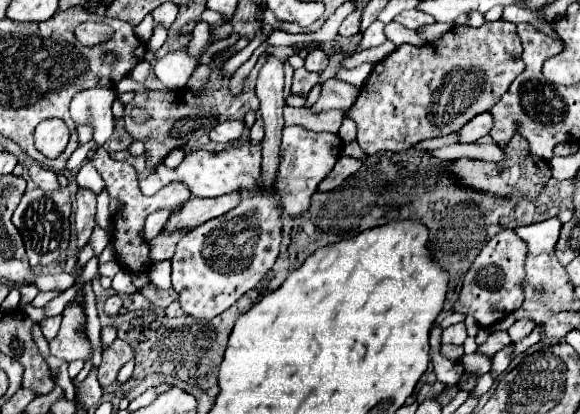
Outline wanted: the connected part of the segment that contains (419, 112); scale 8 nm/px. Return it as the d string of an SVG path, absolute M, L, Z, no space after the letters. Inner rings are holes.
M504 19L486 21L478 29L472 29L468 25L458 25L456 31L448 31L440 39L426 43L422 47L416 45L396 47L386 59L374 65L370 77L366 79L358 95L358 101L348 109L348 113L338 109L312 113L312 107L284 105L284 125L302 125L302 127L308 125L314 131L338 133L342 117L348 115L358 125L358 137L364 137L366 155L374 155L378 151L406 151L408 147L414 147L418 141L460 131L478 113L490 111L522 71L524 71L522 43L514 23L508 23Z

